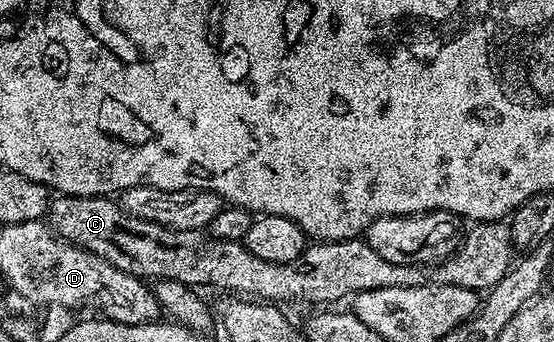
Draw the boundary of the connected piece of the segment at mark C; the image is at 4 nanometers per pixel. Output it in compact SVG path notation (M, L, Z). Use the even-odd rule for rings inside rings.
M57 194L48 204L46 216L47 226L51 227L59 239L64 239L83 251L102 257L110 265L122 269L127 275L135 275L138 279L155 281L158 279L173 279L187 283L189 287L225 287L225 292L237 293L242 297L255 297L277 305L285 305L291 299L302 299L314 305L336 305L339 299L369 291L370 289L394 289L395 287L422 287L428 284L454 285L462 289L470 289L484 293L503 279L514 264L514 248L512 246L512 228L507 222L478 224L469 226L468 236L459 240L458 246L447 259L428 266L415 263L414 265L394 265L394 261L386 261L379 253L374 253L370 245L360 237L354 239L334 239L331 241L316 241L305 246L304 252L294 261L275 263L262 261L262 257L254 257L243 242L235 243L225 239L216 239L204 231L187 231L186 229L170 229L166 225L154 225L154 221L142 221L133 215L127 215L120 208L119 202L108 197L95 195L62 195Z

